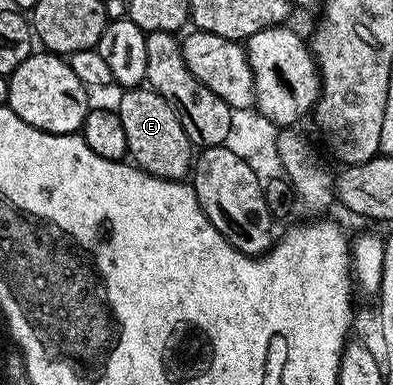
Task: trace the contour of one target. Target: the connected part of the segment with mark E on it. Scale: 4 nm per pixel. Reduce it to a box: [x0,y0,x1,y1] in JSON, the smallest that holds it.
[116,85,192,180]

